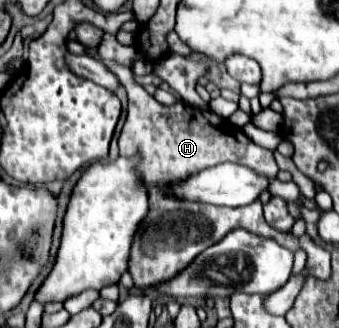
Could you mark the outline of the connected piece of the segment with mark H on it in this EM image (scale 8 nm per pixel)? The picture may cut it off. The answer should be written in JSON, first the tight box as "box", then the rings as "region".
{"box":[104,59,278,195],"region":[[[140,59],[134,63],[132,69],[114,65],[110,61],[104,61],[104,65],[118,75],[118,79],[128,91],[128,117],[118,145],[120,145],[120,155],[138,157],[136,171],[138,175],[142,175],[142,181],[148,187],[148,195],[152,189],[158,189],[162,193],[160,189],[162,185],[186,179],[192,173],[198,173],[206,167],[214,167],[218,163],[240,163],[258,171],[258,175],[264,175],[268,179],[276,177],[278,165],[274,161],[274,153],[256,145],[254,141],[246,141],[246,135],[238,133],[238,129],[234,129],[234,125],[228,123],[226,119],[218,117],[212,111],[194,109],[184,101],[166,107],[158,103],[152,95],[148,95],[144,87],[134,81],[134,75],[150,73],[150,69],[154,69],[150,61]]]}

